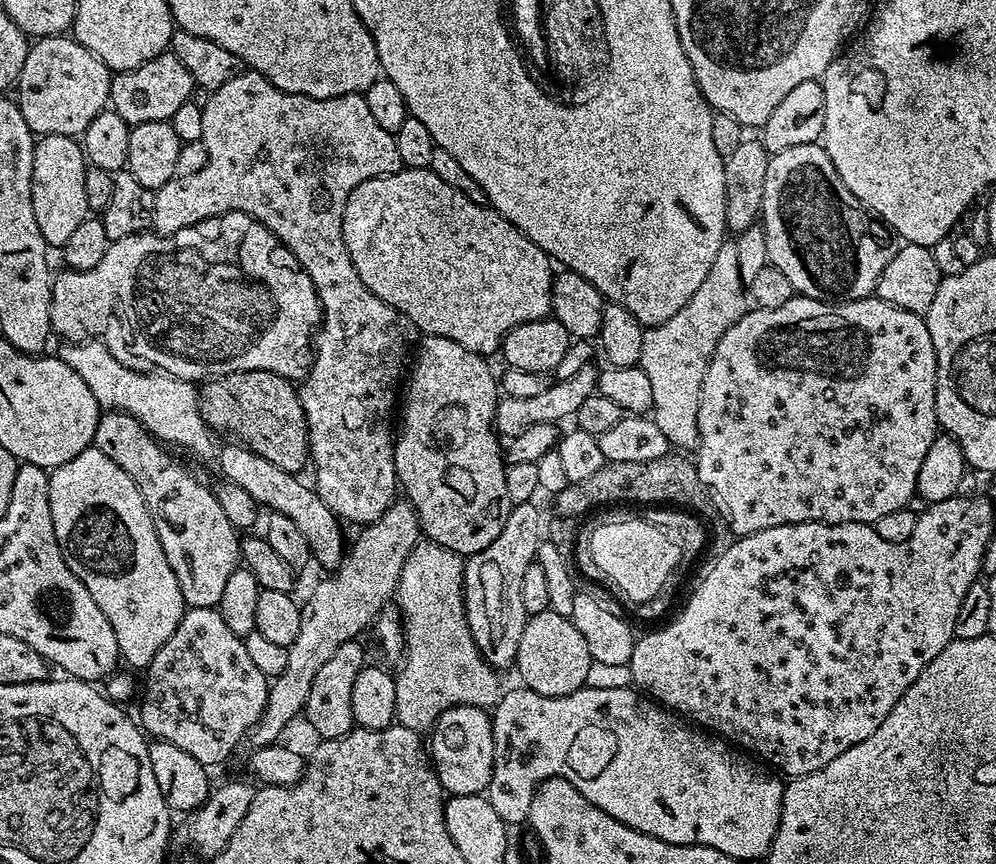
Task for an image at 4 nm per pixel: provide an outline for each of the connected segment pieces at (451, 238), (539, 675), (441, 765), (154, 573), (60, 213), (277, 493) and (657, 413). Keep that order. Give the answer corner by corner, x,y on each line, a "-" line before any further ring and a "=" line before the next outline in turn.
401,167
399,172
389,176
375,176
359,184
348,195
346,210
342,218
342,234
350,258
354,262
354,270
358,270
358,278
362,278
364,285
378,298
382,298
382,302
398,309
409,324
415,326
419,331
421,328
424,336
450,338
454,342
458,342
458,346
466,346
466,350
488,358
491,357
491,352
499,353
501,351
506,333
514,330
516,326
545,319
551,313
553,261
536,243
530,238
526,238
524,232
520,232
505,216
501,216
495,208
474,203
469,196
465,196
454,186
442,182
442,178
438,178
438,174
434,174
431,168
=
551,610
525,619
520,629
514,668
520,671
523,687
543,696
565,696
579,692
586,685
586,674
592,665
586,638
578,634
571,619
=
447,708
436,720
431,736
430,759
445,793
454,796
487,793
488,783
498,767
498,749
494,744
491,715
483,708
=
90,446
82,450
70,462
51,469
48,478
50,494
50,514
54,518
54,534
73,574
90,590
90,598
98,602
98,610
106,614
110,626
114,626
114,638
118,638
118,650
123,663
129,669
147,669
158,650
178,630
178,622
183,618
186,605
182,590
178,590
178,578
166,562
162,542
154,530
154,522
148,513
146,502
138,486
102,450
=
41,136
35,141
36,149
34,150
34,170
32,171
32,201
34,202
34,218
38,218
38,230
42,230
42,238
53,249
63,249
66,238
70,238
70,234
74,234
74,229
82,226
82,222
89,219
90,209
86,202
86,178
84,173
86,171
86,157
81,141
71,136
=
228,442
221,452
219,449
218,460
219,456
220,472
225,476
223,479
227,483
241,488
245,496
256,500
257,505
264,507
265,504
265,509
286,514
286,518
290,518
290,522
294,522
294,526
302,530
311,559
317,560
322,567
328,568
324,570
335,570
340,567
346,552
346,544
344,548
344,540
340,537
339,526
341,525
338,523
338,517
326,506
326,502
320,500
315,487
308,485
307,488
300,481
299,475
274,466
274,462
254,454
239,442
=
726,242
718,250
718,258
714,258
714,266
710,266
710,274
706,274
706,282
698,286
694,298
674,318
645,331
639,367
650,378
650,419
666,434
673,449
692,450
699,444
698,402
708,364
722,334
737,324
749,308
746,285
738,270
736,245

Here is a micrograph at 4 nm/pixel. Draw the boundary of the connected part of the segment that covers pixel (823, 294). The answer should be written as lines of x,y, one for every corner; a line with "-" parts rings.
817,142
815,144
807,144
806,146
790,146
790,150
782,150
769,155
768,165
766,166
766,190
764,191
760,210
764,233
766,234
768,262
773,264
778,270
782,270
782,274
786,274
786,278
790,278
790,286
793,293
829,302
864,300
875,293
882,270
886,270
886,266
890,262
894,251
894,243
892,244
892,240
894,241
893,233
873,213
861,206
854,198
854,194
850,194
846,182
842,182
838,170
834,170
834,162
830,162
830,154
826,154
823,143

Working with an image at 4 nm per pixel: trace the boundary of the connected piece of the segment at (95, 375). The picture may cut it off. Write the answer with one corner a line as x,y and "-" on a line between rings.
98,340
65,343
58,355
87,384
101,409
124,411
134,416
158,440
180,448
192,448
202,459
213,459
214,448
206,444
212,438
211,429
201,416
200,395
193,381
178,379
161,372
132,371
120,364
104,343

